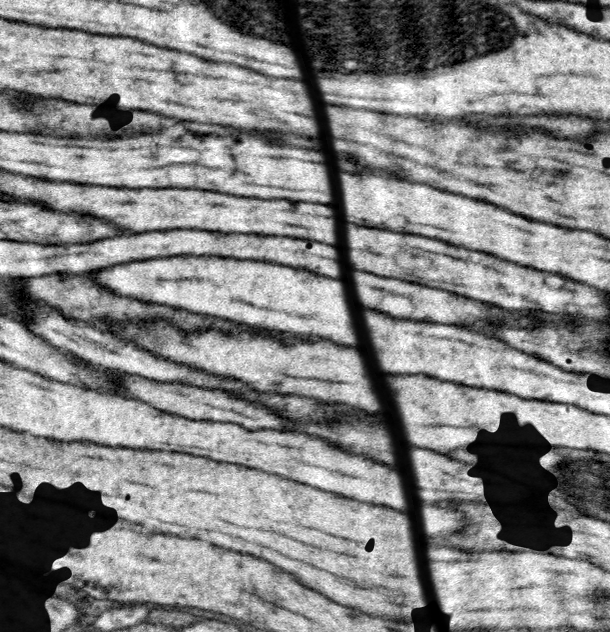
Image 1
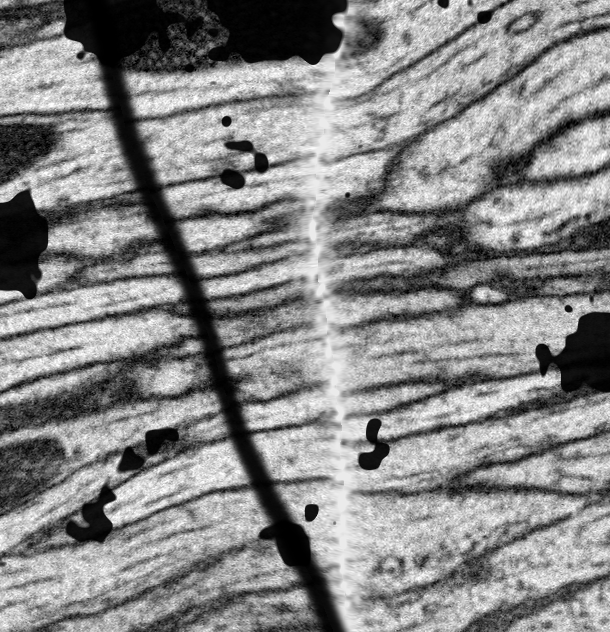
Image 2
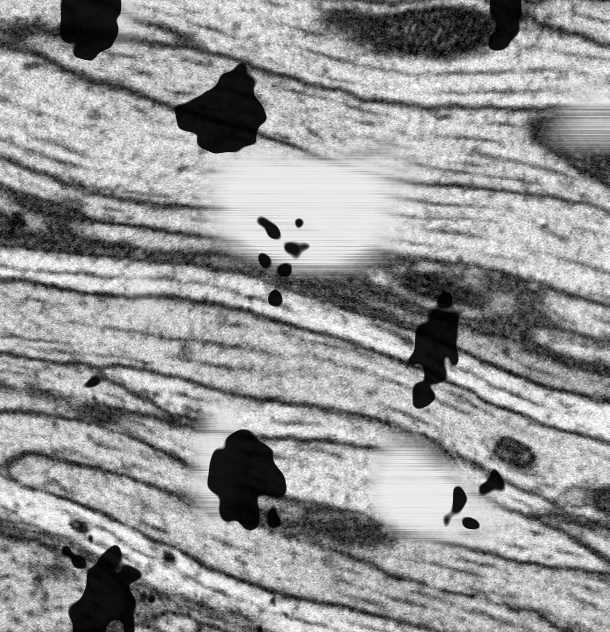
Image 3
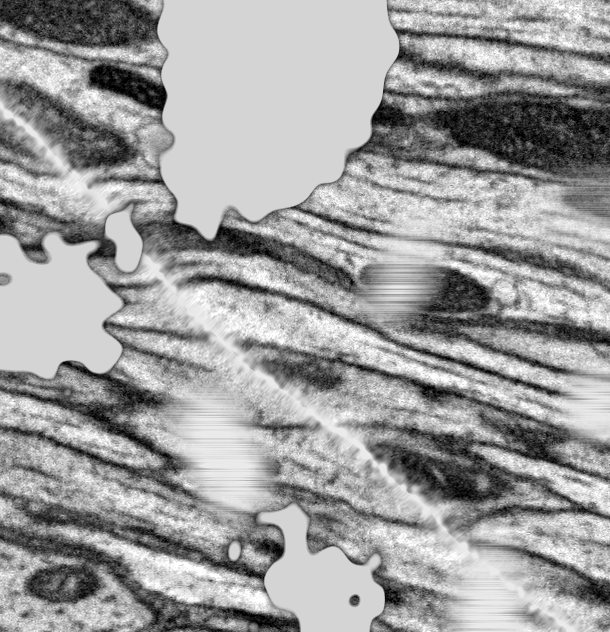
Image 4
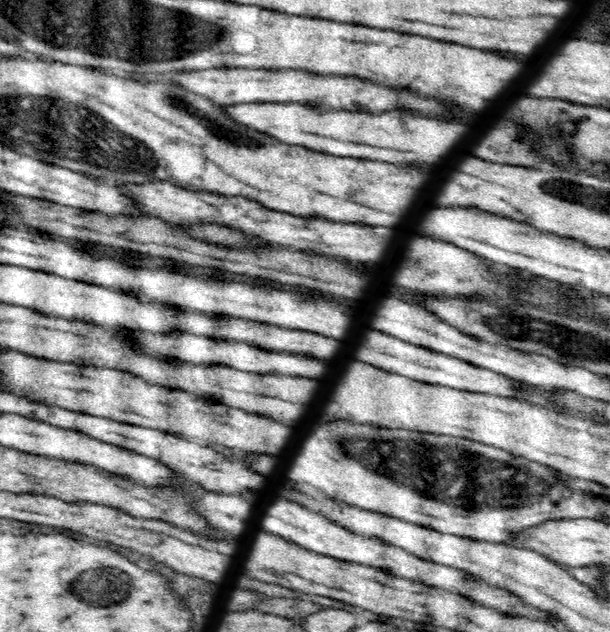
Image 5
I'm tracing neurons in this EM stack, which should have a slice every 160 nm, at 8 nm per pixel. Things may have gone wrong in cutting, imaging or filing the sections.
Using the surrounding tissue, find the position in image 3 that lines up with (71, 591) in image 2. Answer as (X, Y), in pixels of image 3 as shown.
(533, 604)

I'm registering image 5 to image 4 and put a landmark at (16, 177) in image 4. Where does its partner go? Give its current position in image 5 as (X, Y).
(29, 169)

